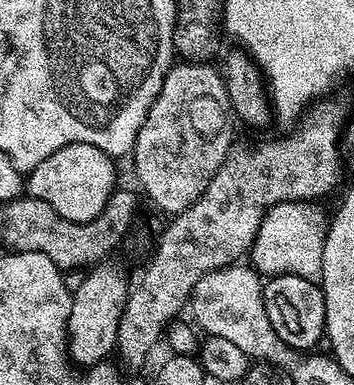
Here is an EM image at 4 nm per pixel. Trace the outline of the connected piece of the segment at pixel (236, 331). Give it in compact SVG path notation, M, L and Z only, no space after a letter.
M242 266L218 268L196 282L192 293L193 323L206 336L230 339L239 350L250 356L251 361L286 366L292 350L276 334L276 330L272 330L272 322L268 322L268 310L264 310L262 297L263 281L253 267L238 267Z

